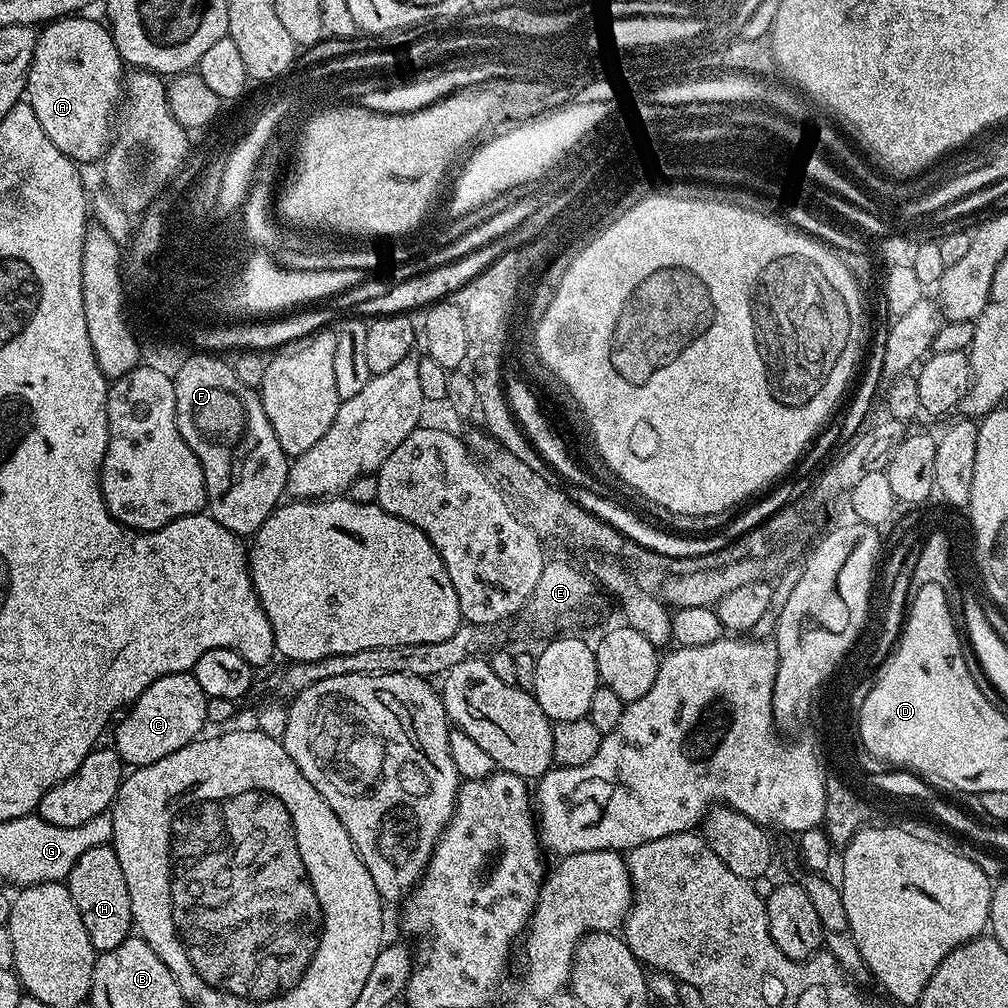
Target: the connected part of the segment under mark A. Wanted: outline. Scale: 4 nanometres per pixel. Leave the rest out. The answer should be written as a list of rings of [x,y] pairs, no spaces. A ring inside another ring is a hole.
[[[87,15],[65,16],[39,29],[32,64],[28,68],[26,89],[26,102],[32,107],[34,114],[38,114],[38,122],[42,122],[46,138],[50,138],[50,142],[54,142],[54,146],[58,146],[62,154],[66,154],[80,166],[92,164],[95,160],[97,163],[112,143],[114,113],[122,100],[122,77],[126,72],[126,65],[120,59],[111,31],[103,23],[100,25],[98,21],[87,20],[84,16]]]

